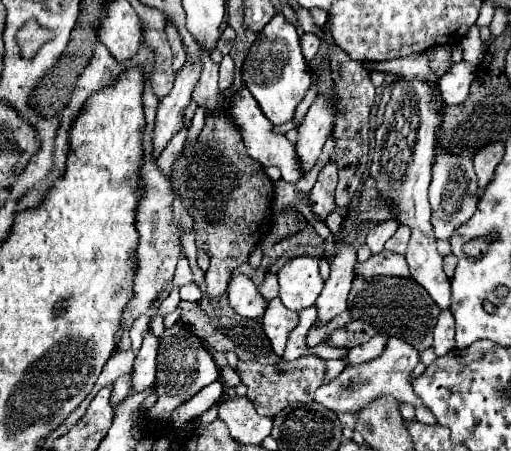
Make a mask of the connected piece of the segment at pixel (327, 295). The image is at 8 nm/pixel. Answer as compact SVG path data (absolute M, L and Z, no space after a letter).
M341 246L339 254L331 262L331 276L325 282L315 306L317 306L317 322L327 324L337 314L347 310L347 296L351 290L351 282L355 278L353 266L357 262L355 248Z

